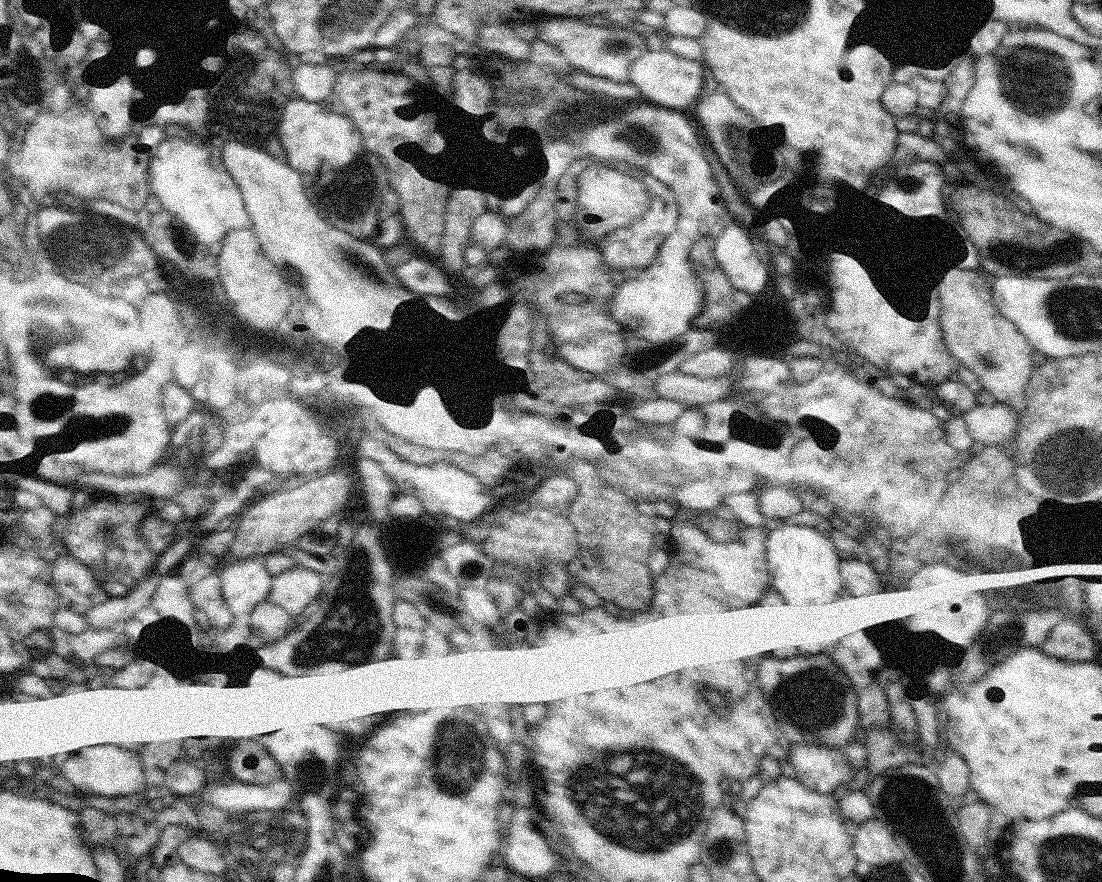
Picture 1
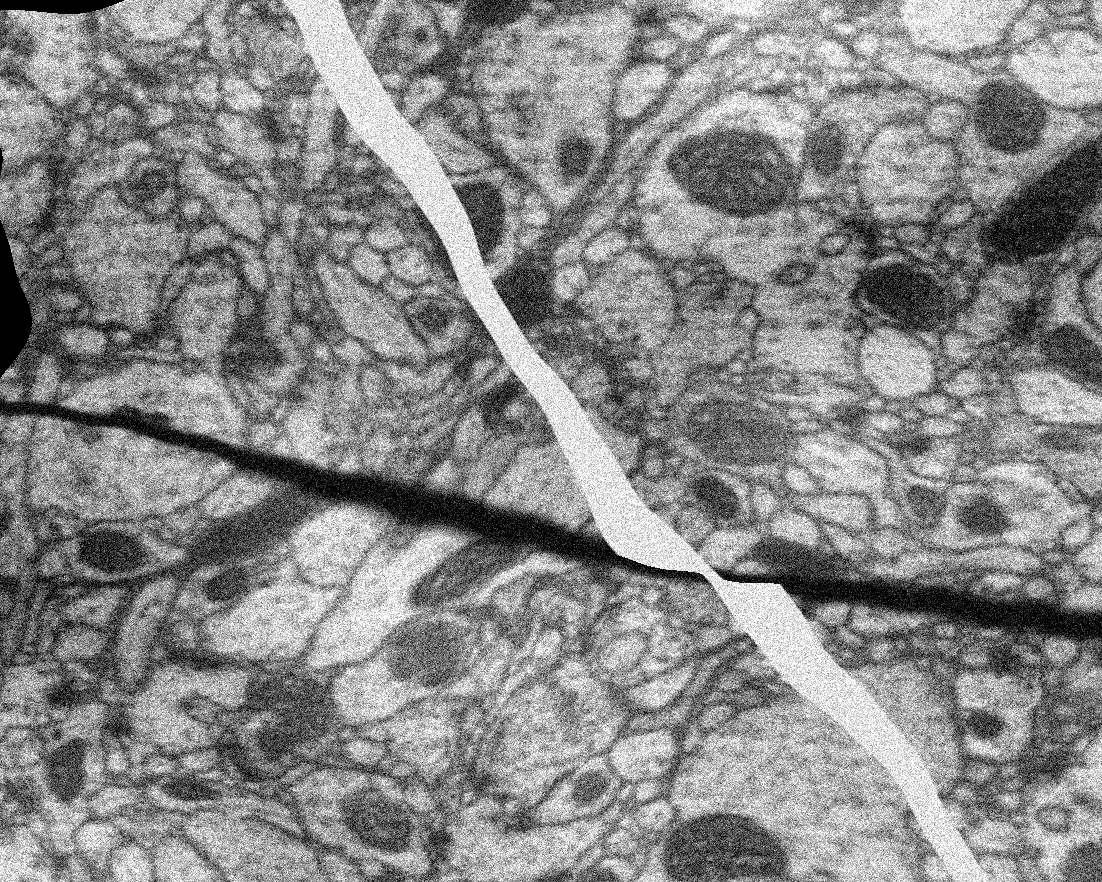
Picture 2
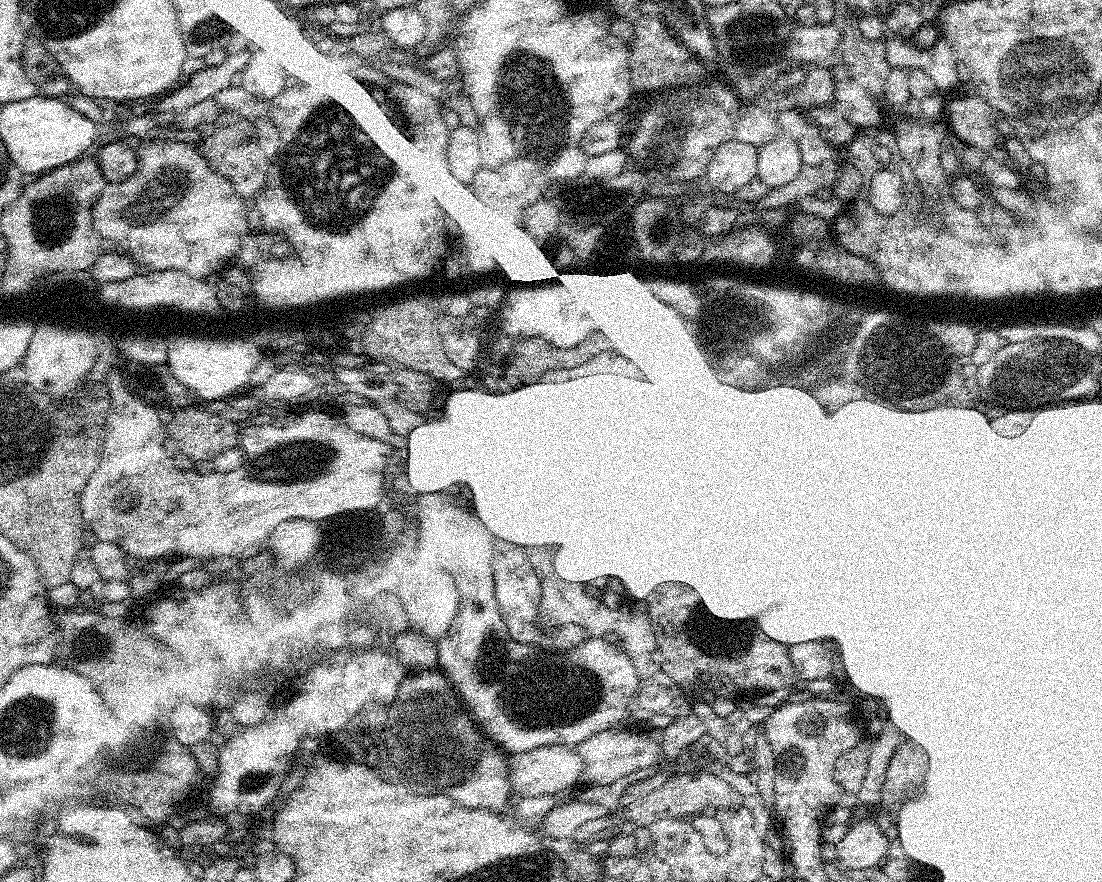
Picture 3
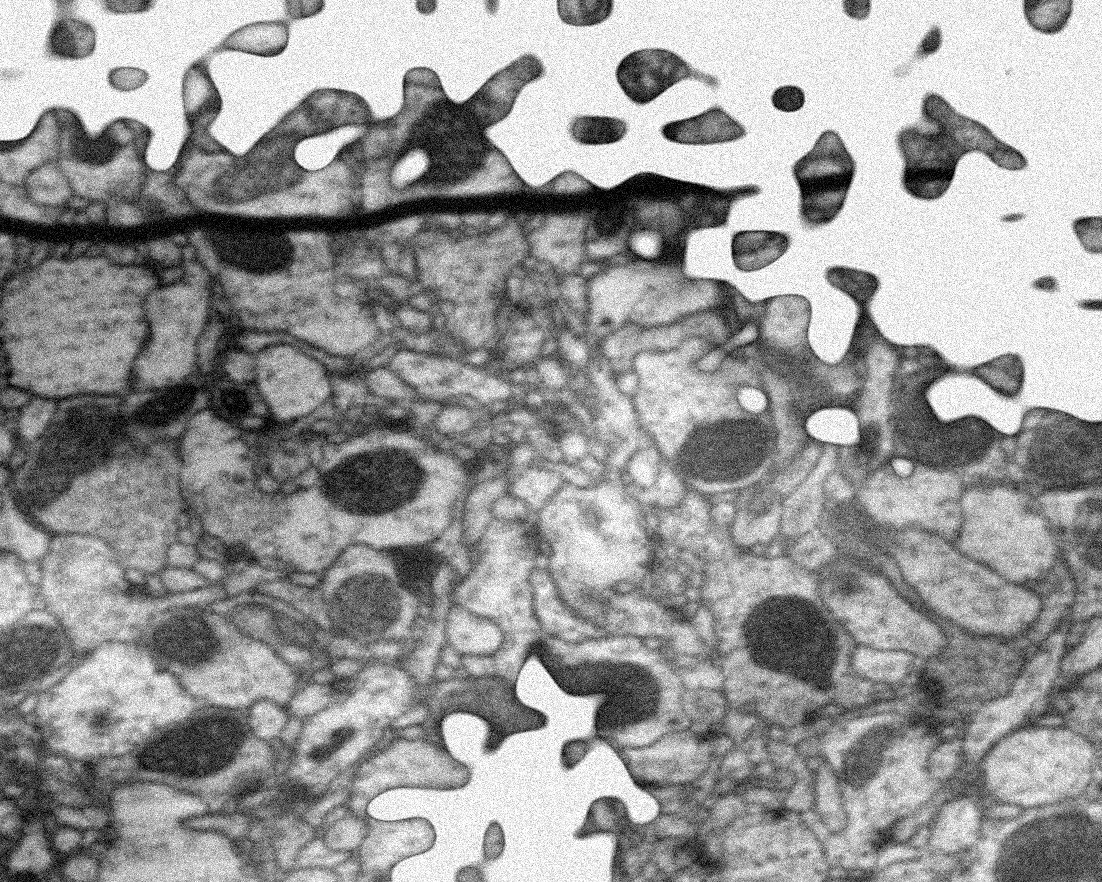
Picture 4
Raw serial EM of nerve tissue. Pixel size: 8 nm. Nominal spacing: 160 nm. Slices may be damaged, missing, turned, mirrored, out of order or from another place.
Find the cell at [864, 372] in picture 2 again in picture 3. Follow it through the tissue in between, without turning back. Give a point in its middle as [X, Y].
[212, 363]

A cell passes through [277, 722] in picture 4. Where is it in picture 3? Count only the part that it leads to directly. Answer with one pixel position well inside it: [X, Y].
[190, 726]

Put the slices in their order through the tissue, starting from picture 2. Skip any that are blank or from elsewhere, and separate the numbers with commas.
2, 1, 3, 4

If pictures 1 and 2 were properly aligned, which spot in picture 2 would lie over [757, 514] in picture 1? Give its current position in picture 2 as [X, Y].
[849, 405]

